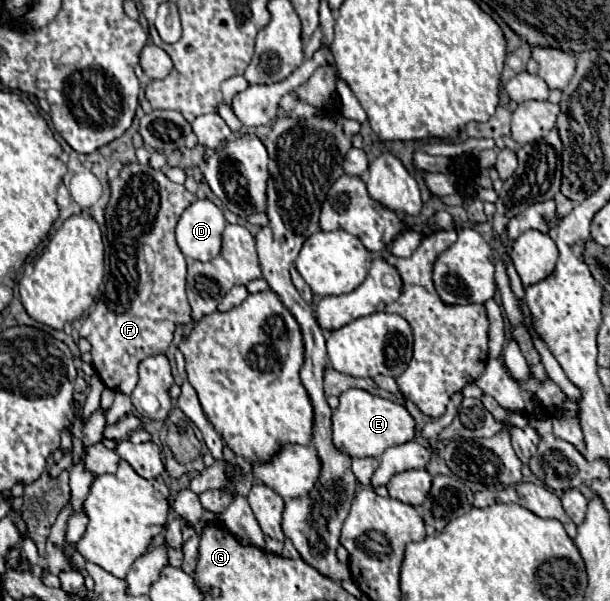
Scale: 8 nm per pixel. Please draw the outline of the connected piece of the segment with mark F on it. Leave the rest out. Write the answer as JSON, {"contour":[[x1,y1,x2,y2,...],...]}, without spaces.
{"contour":[[128,163,116,179,110,181,112,197,106,207,106,227,110,241,110,279,104,295,94,305,92,313,80,325,80,337,92,345,92,365,102,383,124,395,130,395,138,383,138,363,148,355,158,355,172,343,178,325,192,323,192,309,186,299,186,261,174,239,174,227,182,211,196,199,184,185,172,183,162,171,150,165]]}

